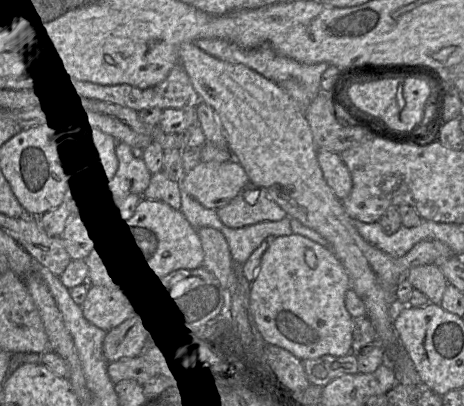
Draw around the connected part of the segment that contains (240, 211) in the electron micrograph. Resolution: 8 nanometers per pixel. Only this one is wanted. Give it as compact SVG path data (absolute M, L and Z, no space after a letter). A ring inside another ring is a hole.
M249 181L227 205L217 209L221 222L230 228L242 228L263 221L280 221L287 213L267 192Z

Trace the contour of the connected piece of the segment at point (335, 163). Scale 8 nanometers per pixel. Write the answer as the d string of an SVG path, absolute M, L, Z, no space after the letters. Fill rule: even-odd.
M318 149L317 159L327 184L338 199L346 199L351 193L353 182L347 166L340 157L340 153Z

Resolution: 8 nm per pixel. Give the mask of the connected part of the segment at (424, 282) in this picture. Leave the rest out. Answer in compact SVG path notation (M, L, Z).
M426 264L412 268L406 279L414 289L424 293L430 302L440 304L448 282L435 264Z

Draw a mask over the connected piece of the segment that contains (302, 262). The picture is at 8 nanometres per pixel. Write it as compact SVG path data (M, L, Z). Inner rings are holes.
M299 234L275 237L261 257L255 279L250 285L250 309L255 326L265 343L286 349L299 360L323 355L346 356L351 353L353 318L345 307L350 277L328 246Z

